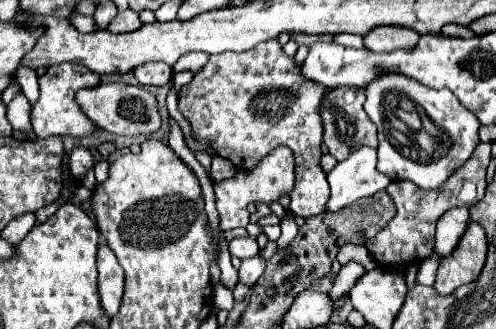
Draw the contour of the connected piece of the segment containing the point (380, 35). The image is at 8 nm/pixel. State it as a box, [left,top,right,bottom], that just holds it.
[364,28,420,52]

